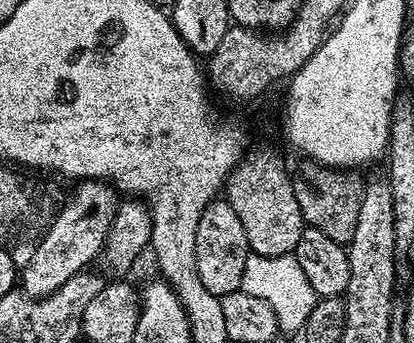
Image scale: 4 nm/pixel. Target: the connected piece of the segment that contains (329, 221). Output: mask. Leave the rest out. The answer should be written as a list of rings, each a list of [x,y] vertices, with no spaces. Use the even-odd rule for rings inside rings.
[[[315,162],[305,163],[305,168],[300,168],[292,176],[294,186],[294,198],[304,215],[304,222],[307,227],[317,228],[326,238],[334,238],[334,242],[342,245],[354,238],[354,226],[358,226],[358,210],[362,210],[362,198],[364,197],[364,184],[358,177],[352,176],[351,171],[339,168],[329,168]]]

